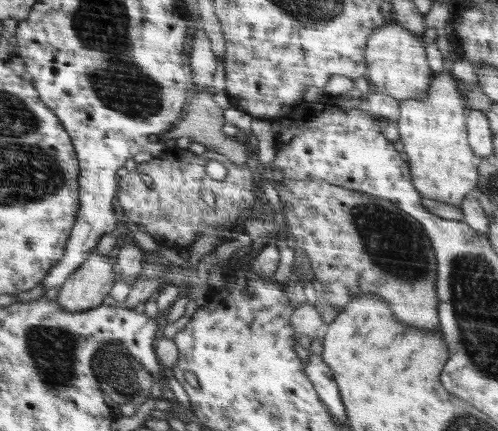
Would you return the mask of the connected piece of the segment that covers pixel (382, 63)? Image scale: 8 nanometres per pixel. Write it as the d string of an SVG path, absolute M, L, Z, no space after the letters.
M386 21L376 27L368 37L365 47L366 78L378 91L386 92L398 102L408 98L420 99L430 87L433 71L428 65L426 44L418 35L409 32L396 21Z

